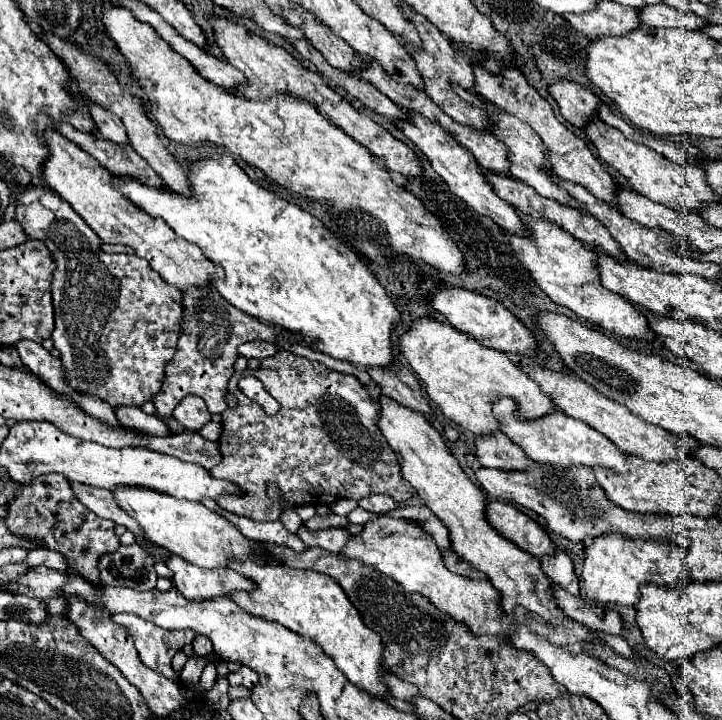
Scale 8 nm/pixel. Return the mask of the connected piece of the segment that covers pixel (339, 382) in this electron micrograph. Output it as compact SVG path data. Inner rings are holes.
M279 349L279 353L277 353L275 357L263 359L259 369L253 369L253 371L251 371L251 369L245 369L245 371L241 371L241 373L233 373L227 389L237 397L239 405L237 405L235 409L225 409L225 413L223 413L223 433L221 433L221 437L219 437L219 449L221 449L223 459L221 459L219 465L215 465L213 469L209 469L209 475L215 477L215 479L223 479L223 481L235 483L235 485L241 489L241 495L221 495L221 497L217 499L217 505L219 505L221 509L231 511L231 513L235 513L235 515L249 517L249 519L253 519L253 521L277 521L277 519L281 519L281 515L283 515L283 511L285 511L287 507L299 507L299 505L315 505L315 507L327 505L327 507L329 507L329 505L333 505L333 503L339 501L339 499L355 499L355 501L359 501L359 499L369 497L369 495L375 495L375 493L385 493L385 495L393 497L397 503L403 503L403 501L407 501L409 497L415 495L415 489L409 485L409 481L405 481L405 479L401 477L401 465L399 465L393 449L389 447L387 439L383 437L381 429L377 427L379 413L381 413L381 405L379 405L373 397L369 397L369 393L363 389L363 385L359 383L357 377L347 375L347 373L339 373L339 371L331 371L331 369L327 368L324 364L309 361L309 359L305 359L305 357L293 355L293 353L285 351L285 349ZM245 375L257 377L257 379L265 385L267 393L279 403L279 411L277 411L275 415L267 415L267 413L259 407L259 403L249 401L249 399L239 391L237 383L239 383L239 379L245 377ZM267 483L273 483L273 485L277 485L277 487L281 489L281 499L279 499L279 501L275 501L275 499L271 499L271 497L267 495Z

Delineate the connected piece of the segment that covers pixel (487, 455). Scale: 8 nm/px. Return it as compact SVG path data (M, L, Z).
M493 433L491 437L477 437L477 459L483 467L499 471L527 471L533 461L517 449L517 445L503 433Z

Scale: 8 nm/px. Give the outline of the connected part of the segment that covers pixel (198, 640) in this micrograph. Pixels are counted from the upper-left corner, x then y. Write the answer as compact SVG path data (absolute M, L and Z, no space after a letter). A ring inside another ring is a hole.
M195 637L193 649L197 655L209 655L213 651L213 643L207 637Z

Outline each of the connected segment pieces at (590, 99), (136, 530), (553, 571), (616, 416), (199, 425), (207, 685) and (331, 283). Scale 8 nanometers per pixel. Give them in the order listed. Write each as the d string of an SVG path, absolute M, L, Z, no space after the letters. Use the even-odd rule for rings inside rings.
M557 81L551 85L551 95L561 107L561 115L573 125L581 127L585 121L597 121L597 109L601 107L601 99L595 97L589 89L573 83L573 81Z
M71 483L71 491L73 491L75 499L81 505L85 505L89 511L93 511L97 517L111 519L113 523L125 525L133 535L143 535L137 521L133 521L133 517L123 513L123 509L113 501L113 493L109 493L109 489L97 489L91 485Z
M557 551L555 557L545 557L541 559L541 567L543 573L547 577L551 577L551 581L559 587L563 587L565 591L579 595L579 581L573 573L573 561L567 557L567 553Z
M525 367L525 373L529 377L535 377L535 381L541 385L541 389L545 389L545 393L549 393L553 397L553 401L557 401L557 405L561 407L561 411L565 415L581 419L587 425L591 425L593 429L601 431L605 437L609 437L627 455L645 457L645 461L655 461L655 463L675 461L675 459L693 457L695 449L701 445L695 439L691 439L691 443L685 445L685 441L679 435L673 435L673 433L657 427L657 425L647 423L639 415L625 409L621 403L607 399L605 395L597 393L591 385L587 385L585 381L581 381L579 377L575 377L571 373L563 375L563 373L551 371L551 369L535 369L535 367Z
M185 397L185 401L181 401L181 405L177 405L177 409L173 411L173 417L189 431L201 431L205 423L211 421L211 413L205 409L205 403L201 401L201 397Z
M209 663L209 665L205 665L205 669L203 669L203 673L201 673L199 685L204 688L204 690L209 691L214 686L216 677L217 671L215 671L215 665Z
M219 153L213 159L189 163L187 175L195 189L193 197L181 197L169 189L165 189L165 193L161 193L161 189L145 189L145 185L117 181L117 177L113 177L113 187L125 193L125 197L129 197L151 217L161 217L167 221L179 237L187 239L189 243L197 243L209 261L223 267L225 279L217 281L213 287L243 313L271 327L295 333L307 347L351 365L387 367L395 361L391 333L401 321L399 309L371 271L357 259L357 255L337 241L319 219L303 211L299 205L289 203L253 183L229 153Z

